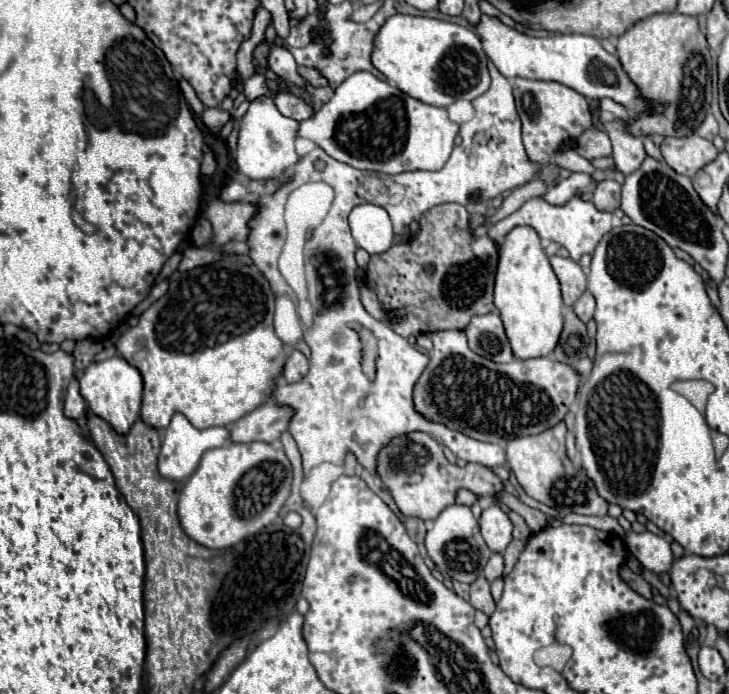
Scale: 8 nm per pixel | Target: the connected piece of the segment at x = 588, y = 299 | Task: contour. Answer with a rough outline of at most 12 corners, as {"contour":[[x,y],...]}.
{"contour":[[583,292],[575,302],[575,314],[589,322],[595,312],[595,298]]}

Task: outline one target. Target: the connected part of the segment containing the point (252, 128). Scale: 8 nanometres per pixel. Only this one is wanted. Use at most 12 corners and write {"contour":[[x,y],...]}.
{"contour":[[271,98],[251,102],[239,128],[239,172],[281,176],[297,162],[299,122]]}

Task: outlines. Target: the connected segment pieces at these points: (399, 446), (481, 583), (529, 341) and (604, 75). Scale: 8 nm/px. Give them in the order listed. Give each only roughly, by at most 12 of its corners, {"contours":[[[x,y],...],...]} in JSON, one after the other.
{"contours":[[[427,432],[377,454],[377,476],[405,518],[435,520],[467,488],[501,490],[481,464],[463,468]],[[483,576],[471,584],[471,606],[491,616],[495,602]],[[533,228],[499,244],[495,308],[517,360],[563,330],[559,282]],[[487,14],[487,58],[509,80],[553,80],[587,100],[649,110],[593,36],[535,38]]]}

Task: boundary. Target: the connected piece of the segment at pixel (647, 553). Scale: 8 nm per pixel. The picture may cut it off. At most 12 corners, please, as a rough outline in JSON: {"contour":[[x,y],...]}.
{"contour":[[629,532],[625,546],[649,572],[673,566],[671,546],[651,532]]}

